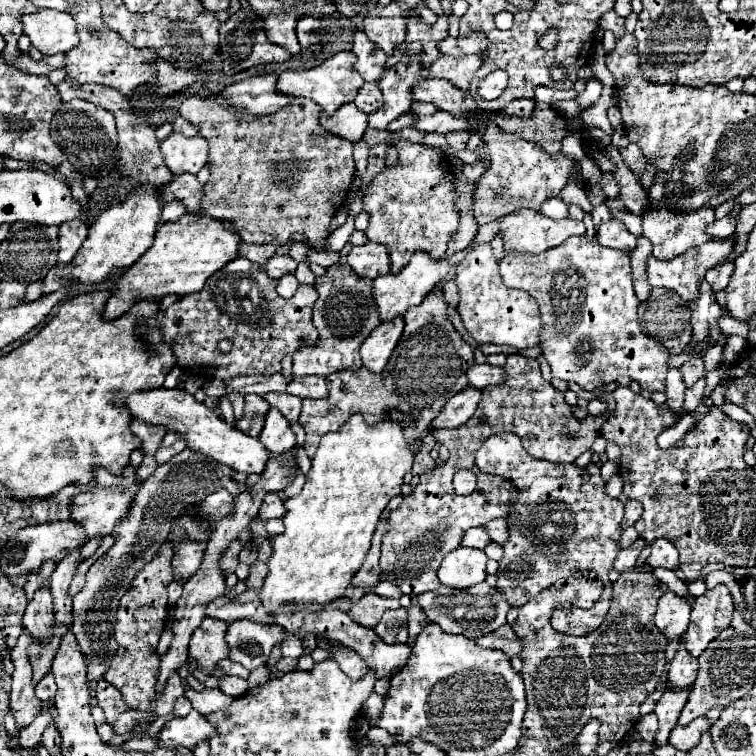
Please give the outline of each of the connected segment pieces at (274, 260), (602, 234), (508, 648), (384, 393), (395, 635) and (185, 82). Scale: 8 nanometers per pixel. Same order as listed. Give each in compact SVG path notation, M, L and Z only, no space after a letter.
M274 255L274 257L270 257L270 259L266 261L264 271L266 271L270 277L278 279L278 277L282 277L284 273L296 271L296 265L298 265L298 263L296 263L292 257L288 257L288 255Z
M610 219L600 225L596 233L596 241L604 247L632 251L636 247L636 235L632 235L620 219Z
M504 623L504 625L498 627L496 631L490 631L490 633L482 635L482 637L478 639L478 643L480 643L482 647L500 649L500 651L504 651L504 653L510 655L510 657L514 657L514 655L518 655L518 653L522 651L522 643L520 643L520 639L518 639L518 635L514 633L514 629L512 629L510 623Z
M434 287L424 303L420 303L418 307L410 307L404 313L406 327L402 339L382 373L372 373L366 367L336 371L326 377L330 381L328 397L302 399L302 413L298 423L306 431L304 449L310 459L314 457L320 439L326 433L340 429L354 413L360 413L368 425L376 425L378 421L386 419L390 409L412 415L412 423L404 423L402 429L408 439L408 447L420 449L422 437L430 433L430 421L440 413L446 399L468 385L466 369L474 363L472 347L448 321L446 307L448 305L442 297L442 287Z
M400 607L400 609L390 609L382 615L380 623L374 627L376 635L390 643L390 645L396 645L396 643L406 643L406 637L408 637L408 631L406 631L406 623L408 623L408 615L406 615L406 609Z
M159 59L151 63L158 71L158 79L156 79L156 93L158 95L172 95L178 91L184 91L188 85L192 85L194 81L198 81L198 77L194 75L194 71L186 71L186 69L176 69L172 67L172 63Z

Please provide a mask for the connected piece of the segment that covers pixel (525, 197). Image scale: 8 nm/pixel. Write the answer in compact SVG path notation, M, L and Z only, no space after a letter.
M494 123L480 125L478 133L484 137L492 159L488 169L478 177L476 189L472 193L472 213L480 225L500 219L520 207L540 211L542 201L548 197L556 197L560 189L566 185L574 163L562 153L558 153L556 157L550 157L540 147L512 133L504 133Z

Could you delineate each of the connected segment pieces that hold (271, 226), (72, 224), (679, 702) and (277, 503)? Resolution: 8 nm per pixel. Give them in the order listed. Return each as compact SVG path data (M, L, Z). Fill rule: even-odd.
M218 95L186 97L180 105L180 115L196 125L200 135L210 143L210 179L204 185L204 211L210 217L226 219L234 223L236 229L248 233L244 235L246 243L286 245L294 233L300 233L312 249L324 251L328 245L330 221L346 203L356 169L352 143L326 133L318 121L320 113L320 105L304 97L296 97L296 103L290 103L272 115L236 115L234 107L218 101Z
M72 219L68 223L62 223L58 233L58 245L60 245L58 261L68 263L82 247L86 237L88 237L88 225L82 219Z
M666 687L662 699L656 703L654 713L658 715L658 723L660 723L660 729L656 733L656 745L668 741L668 735L680 717L680 711L682 711L688 695L690 695L690 689L692 687L682 687L682 689Z
M266 493L264 495L264 501L260 505L260 513L258 513L262 519L272 519L272 517L282 517L284 515L284 505L282 505L282 499L276 495L276 493Z

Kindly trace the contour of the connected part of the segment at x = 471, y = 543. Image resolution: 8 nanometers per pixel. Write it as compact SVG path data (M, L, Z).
M472 527L464 533L464 539L462 539L462 545L466 547L476 547L476 549L484 549L492 539L488 537L486 529L484 527Z

